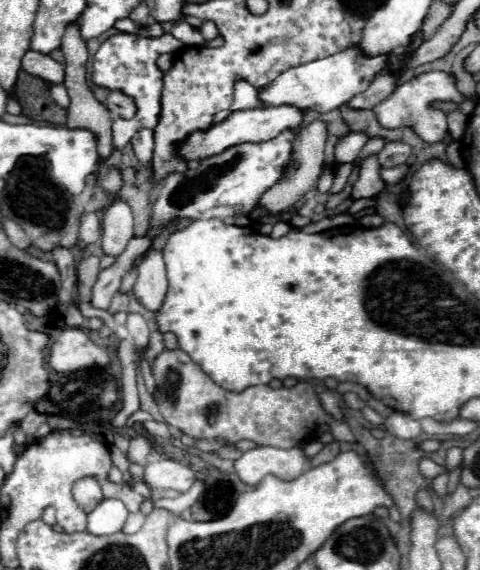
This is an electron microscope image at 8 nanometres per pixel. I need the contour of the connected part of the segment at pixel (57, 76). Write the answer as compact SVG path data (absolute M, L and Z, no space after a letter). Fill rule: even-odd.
M28 51L22 59L22 69L30 75L44 79L46 83L52 83L52 85L64 83L64 65L54 61L50 55L44 55L44 53Z

